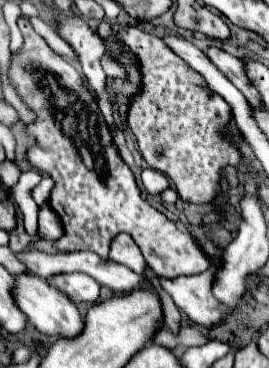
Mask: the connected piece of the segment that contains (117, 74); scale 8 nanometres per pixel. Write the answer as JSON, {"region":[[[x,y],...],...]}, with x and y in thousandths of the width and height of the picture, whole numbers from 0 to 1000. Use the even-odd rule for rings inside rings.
{"region":[[[387,152],[375,166],[387,196],[401,212],[472,212],[472,201],[461,188],[424,163]]]}

